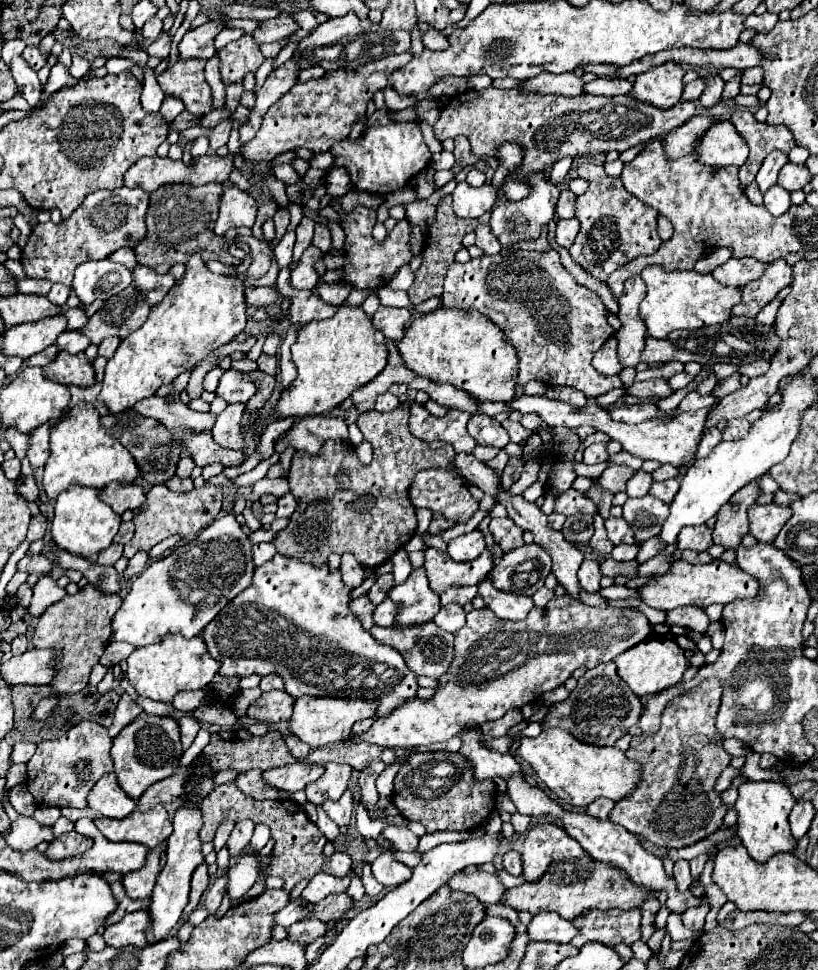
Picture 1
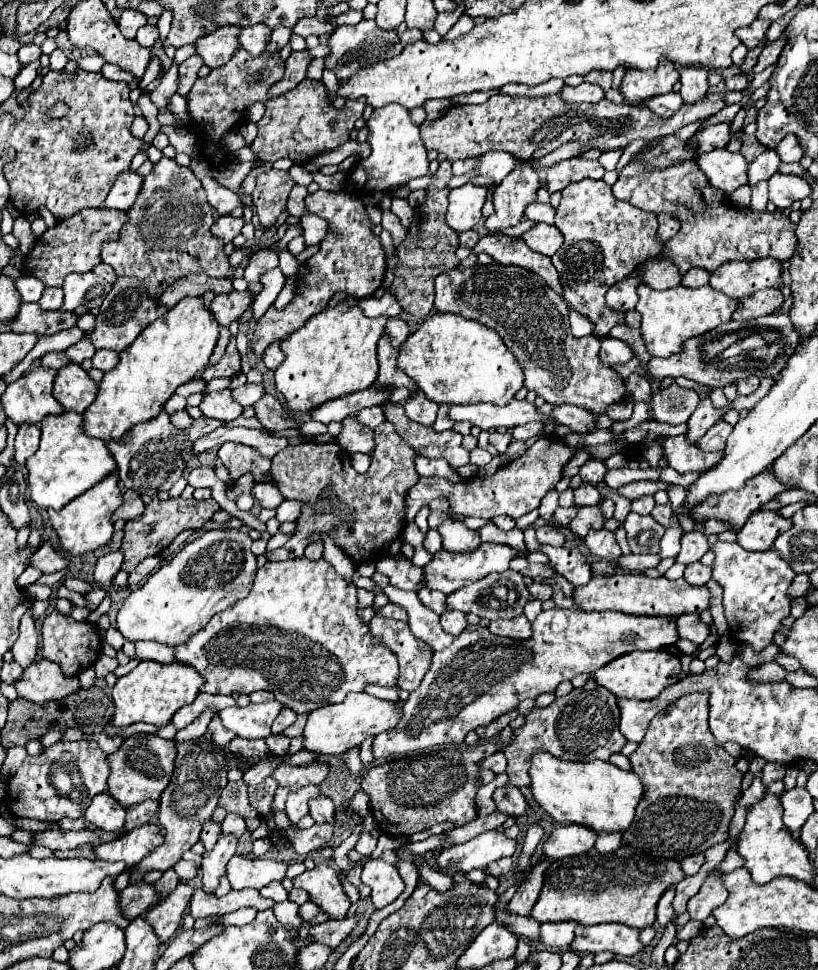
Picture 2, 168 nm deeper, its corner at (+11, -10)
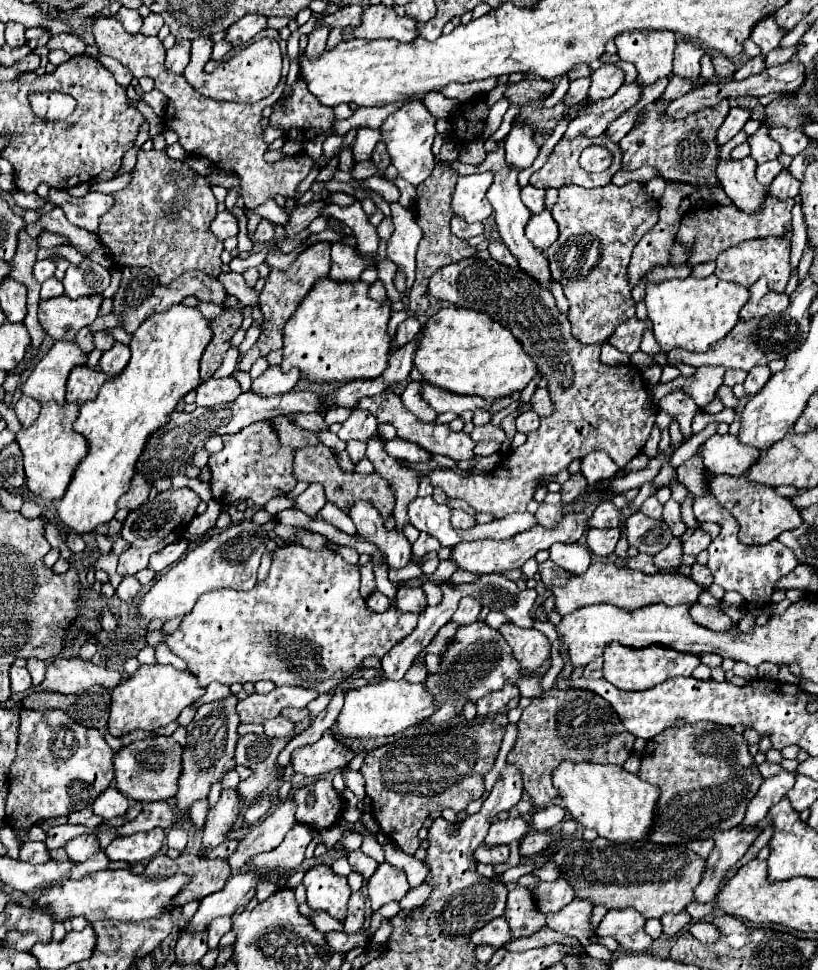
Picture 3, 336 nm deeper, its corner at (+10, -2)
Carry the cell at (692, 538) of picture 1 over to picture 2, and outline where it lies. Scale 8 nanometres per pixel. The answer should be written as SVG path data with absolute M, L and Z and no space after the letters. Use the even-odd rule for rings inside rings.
M697 530L687 532L681 538L681 552L677 554L677 562L681 562L681 564L693 564L707 550L709 550L709 544L707 544L707 536L703 532L697 532Z

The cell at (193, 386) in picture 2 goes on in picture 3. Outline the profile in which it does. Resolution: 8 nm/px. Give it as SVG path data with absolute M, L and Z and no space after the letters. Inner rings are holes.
M230 347L228 352L226 352L225 357L222 362L222 366L218 369L213 378L221 379L225 377L229 377L233 374L236 368L236 363L238 364L239 351L237 348Z

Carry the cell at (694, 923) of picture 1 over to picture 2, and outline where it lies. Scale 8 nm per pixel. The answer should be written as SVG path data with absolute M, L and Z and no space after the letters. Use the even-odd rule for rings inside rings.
M717 870L707 874L697 896L693 896L687 902L687 912L691 914L691 918L703 922L717 906L721 906L727 900L727 890L721 882L721 876L723 876L723 872L717 872Z

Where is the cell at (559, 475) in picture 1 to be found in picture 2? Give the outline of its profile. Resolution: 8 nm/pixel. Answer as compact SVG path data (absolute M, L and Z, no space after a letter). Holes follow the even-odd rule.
M551 490L551 494L546 494L541 500L541 506L539 506L539 514L541 514L543 518L551 520L551 514L553 514L553 512L555 512L555 508L559 506L559 504L557 504L557 498L559 498L557 490Z

